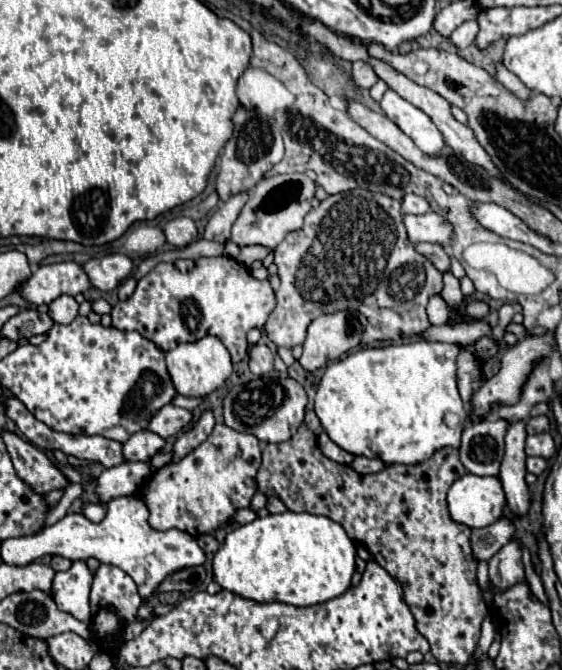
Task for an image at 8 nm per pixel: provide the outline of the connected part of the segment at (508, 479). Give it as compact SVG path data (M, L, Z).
M525 420L513 422L505 434L505 458L501 462L499 480L507 494L507 504L513 514L523 516L529 508L529 492L525 484Z

